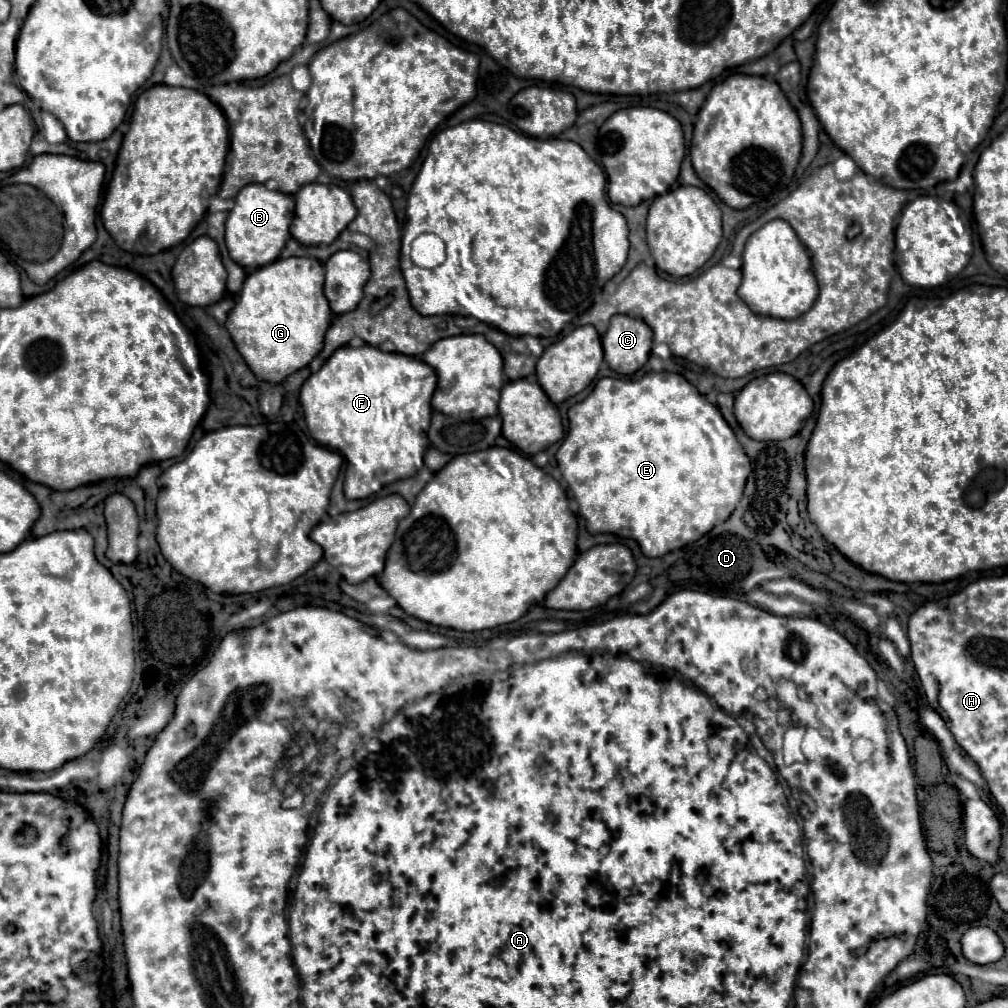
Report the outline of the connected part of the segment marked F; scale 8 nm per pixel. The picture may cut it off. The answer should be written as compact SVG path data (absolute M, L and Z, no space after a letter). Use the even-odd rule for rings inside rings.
M373 345L339 347L327 359L327 363L303 383L299 401L311 437L317 443L341 453L349 466L347 474L350 476L346 476L344 482L347 499L367 499L378 493L383 485L411 477L423 467L427 429L431 419L429 401L431 393L435 391L435 385L435 371L427 363L399 353L385 353Z

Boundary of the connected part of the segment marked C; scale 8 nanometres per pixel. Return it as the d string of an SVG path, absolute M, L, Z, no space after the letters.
M629 315L611 317L609 329L603 335L607 365L621 375L635 373L649 359L651 339L653 333L645 321Z

